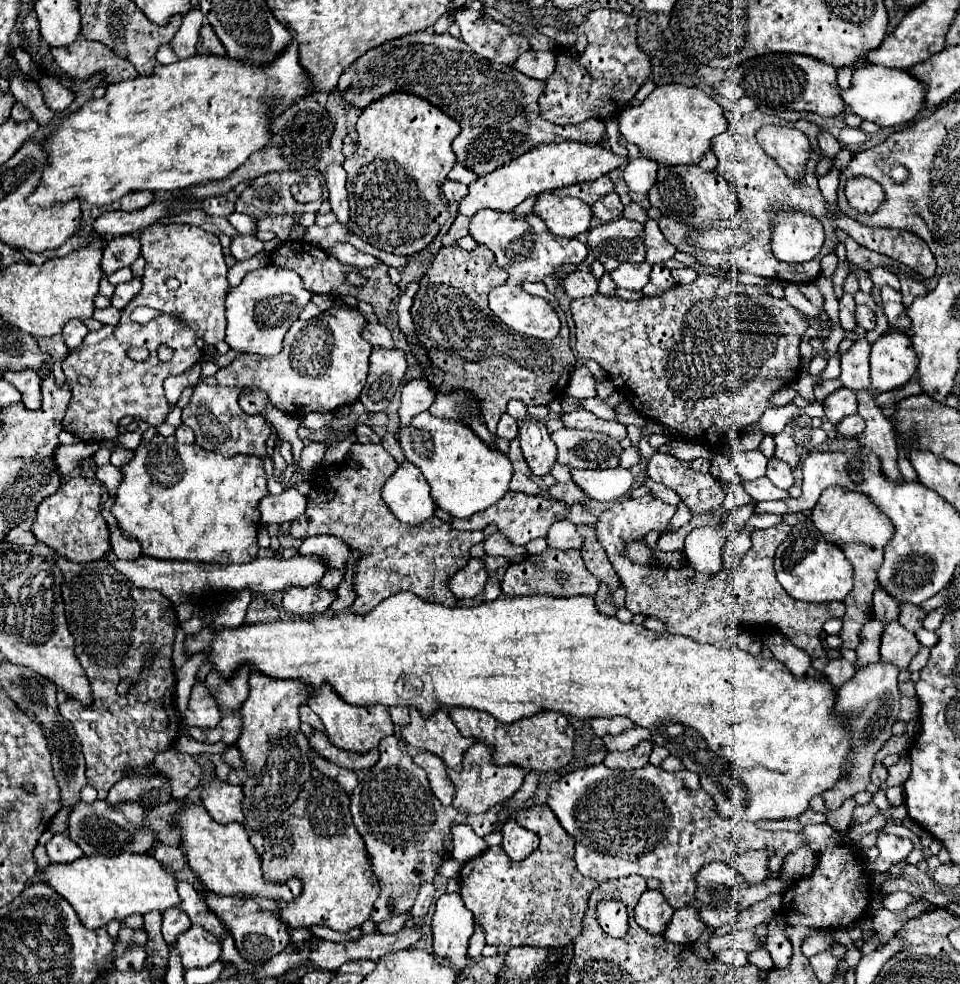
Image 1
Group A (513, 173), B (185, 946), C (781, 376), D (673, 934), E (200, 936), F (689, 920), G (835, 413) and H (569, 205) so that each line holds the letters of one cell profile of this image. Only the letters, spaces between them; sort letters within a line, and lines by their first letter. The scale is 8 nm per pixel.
A
B E
C
D F
G
H

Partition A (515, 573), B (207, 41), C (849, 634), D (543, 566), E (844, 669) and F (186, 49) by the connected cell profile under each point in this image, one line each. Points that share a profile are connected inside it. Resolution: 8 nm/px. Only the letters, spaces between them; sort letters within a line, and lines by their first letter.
A D
B
C
E
F

